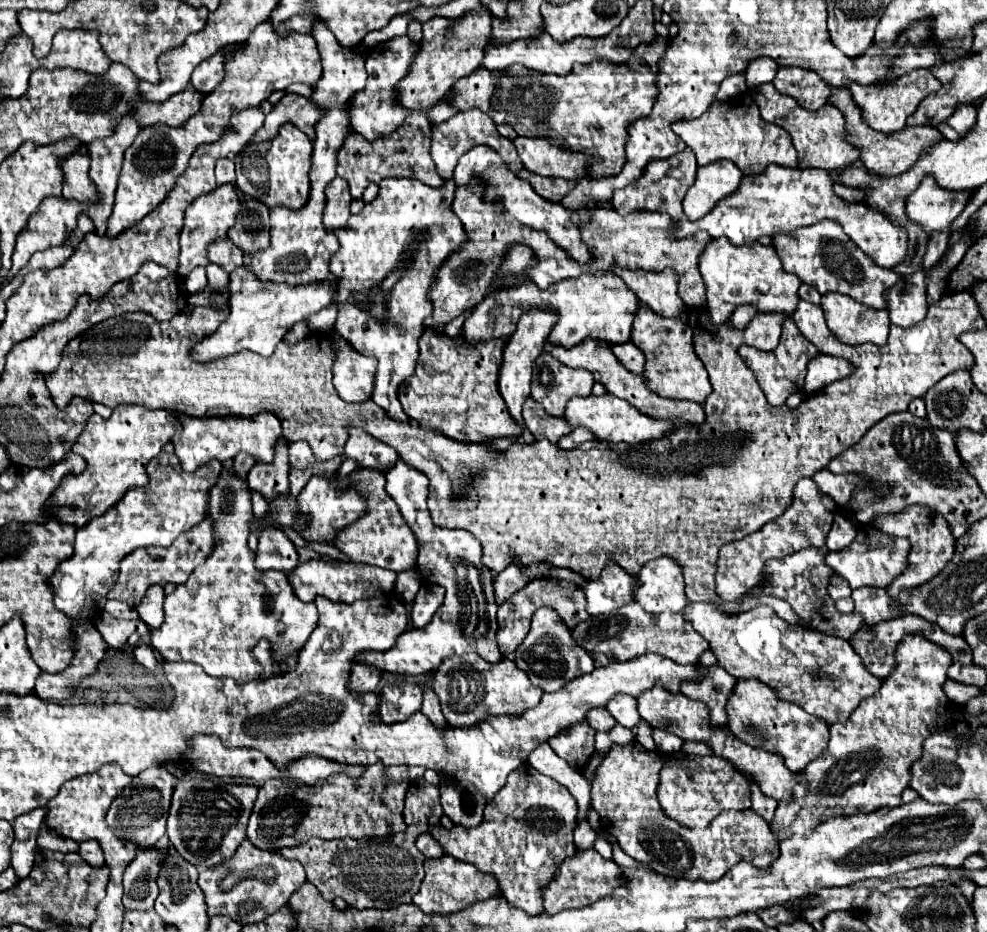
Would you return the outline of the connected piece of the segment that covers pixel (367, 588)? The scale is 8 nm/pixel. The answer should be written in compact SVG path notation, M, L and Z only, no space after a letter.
M306 561L288 575L288 583L292 583L292 589L296 591L296 597L300 601L314 601L318 595L330 599L330 601L340 601L340 603L354 603L358 599L366 597L376 597L382 593L388 593L394 587L396 573L364 563L326 563L326 561Z

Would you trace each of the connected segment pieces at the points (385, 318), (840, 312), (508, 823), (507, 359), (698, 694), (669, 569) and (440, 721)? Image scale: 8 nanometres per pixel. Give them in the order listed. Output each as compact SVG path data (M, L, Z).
M392 179L380 181L380 191L372 203L366 203L362 213L352 215L344 227L334 233L340 241L340 249L330 259L330 271L338 279L338 319L334 331L344 337L356 351L378 359L376 385L372 401L388 411L388 417L410 421L402 411L398 401L398 387L404 383L418 361L418 339L424 333L422 321L432 313L432 303L428 301L430 281L434 279L446 257L466 243L460 219L452 213L450 205L454 199L454 181L446 181L442 189L428 187L416 179Z
M828 293L822 295L820 307L826 317L826 325L830 333L848 345L862 345L862 343L876 343L882 345L888 339L888 311L886 309L872 309L856 303L848 295Z
M522 763L508 775L506 785L496 793L484 811L484 821L476 829L434 827L430 833L444 847L446 855L476 865L500 883L506 901L530 915L544 911L542 889L556 877L556 867L570 855L576 855L572 831L576 827L578 805L570 791Z
M532 309L528 313L524 313L518 321L518 329L516 333L510 337L506 349L504 349L504 361L500 367L500 375L498 375L498 387L500 387L500 395L508 407L508 413L512 415L512 419L516 419L520 423L520 427L524 427L524 419L522 419L522 405L524 401L530 397L530 377L532 377L532 365L534 361L540 357L540 353L544 351L544 343L548 339L548 331L552 329L552 325L556 323L556 313L554 311L542 311L542 309Z
M718 665L702 667L702 673L706 675L700 681L686 681L682 683L682 693L692 699L700 699L710 709L710 719L714 727L726 725L726 701L736 685L736 679L724 671Z
M670 557L652 559L648 565L634 575L638 587L634 601L652 615L664 611L682 611L688 603L684 595L682 567L678 567Z
M430 689L430 691L424 691L424 703L422 703L422 713L430 719L430 723L436 723L436 727L444 727L448 725L442 711L440 711L440 703L438 703L438 697L436 693Z

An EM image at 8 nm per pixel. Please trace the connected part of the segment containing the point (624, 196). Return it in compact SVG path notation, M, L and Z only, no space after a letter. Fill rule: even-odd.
M684 149L668 159L658 159L658 161L652 159L652 163L648 163L644 175L640 179L636 179L636 183L614 191L613 208L615 206L617 208L615 210L622 216L635 210L648 210L656 211L656 213L668 213L672 217L672 221L678 221L682 217L682 199L684 199L688 187L696 179L696 169L698 169L698 165L696 165L696 159L690 149Z

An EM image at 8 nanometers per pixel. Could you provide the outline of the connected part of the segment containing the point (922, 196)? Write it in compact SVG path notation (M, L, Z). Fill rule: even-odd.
M926 177L920 187L908 197L908 217L918 223L926 233L950 231L952 221L962 213L970 193L940 189L932 177Z

